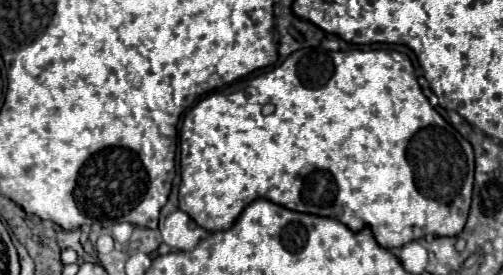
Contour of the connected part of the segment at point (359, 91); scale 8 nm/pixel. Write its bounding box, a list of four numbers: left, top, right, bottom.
[179,48,473,248]

